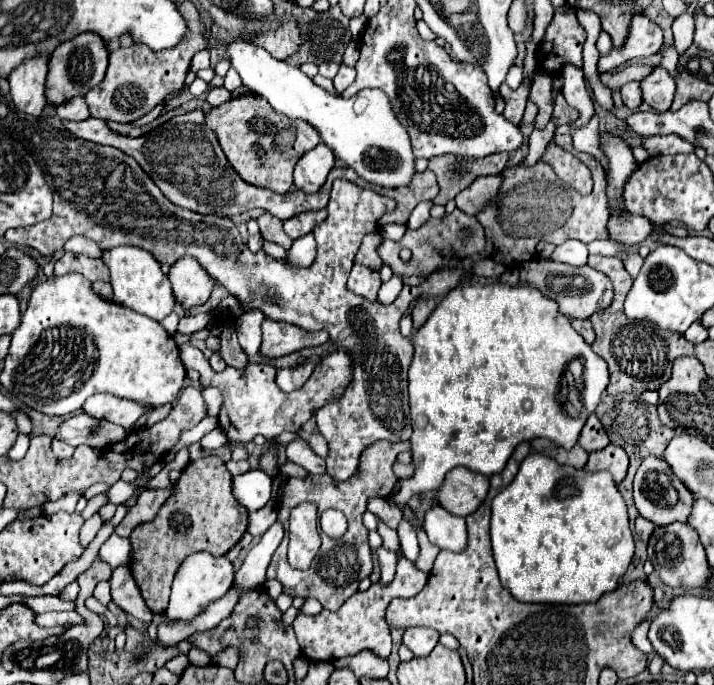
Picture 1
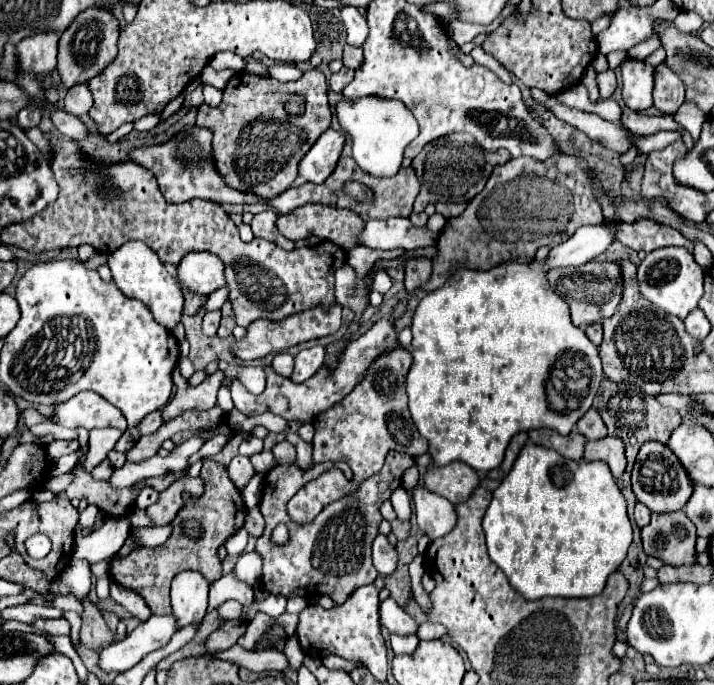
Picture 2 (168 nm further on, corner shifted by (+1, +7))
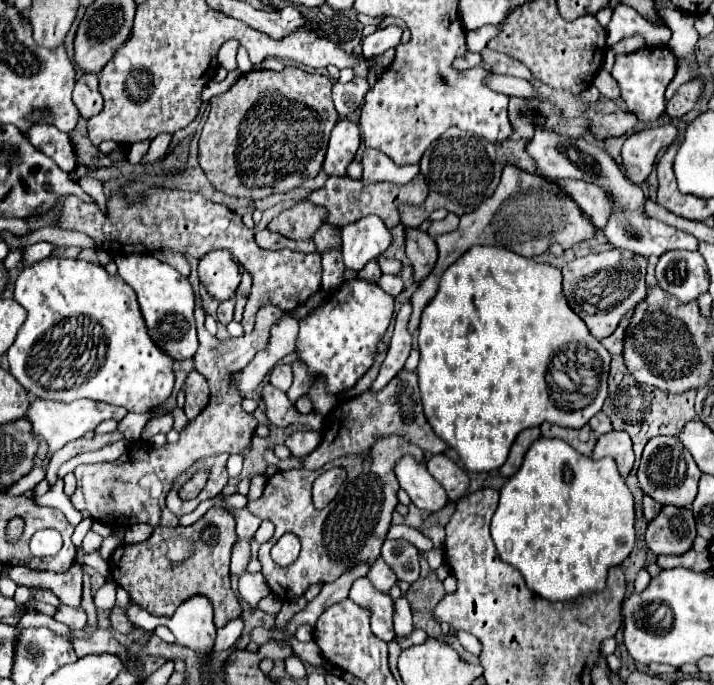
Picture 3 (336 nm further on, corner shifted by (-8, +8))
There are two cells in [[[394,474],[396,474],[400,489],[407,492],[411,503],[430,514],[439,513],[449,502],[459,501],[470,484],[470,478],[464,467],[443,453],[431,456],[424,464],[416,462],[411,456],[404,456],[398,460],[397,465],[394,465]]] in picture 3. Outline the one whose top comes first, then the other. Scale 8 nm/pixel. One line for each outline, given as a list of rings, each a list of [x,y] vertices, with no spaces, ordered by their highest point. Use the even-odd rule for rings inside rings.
[[[443,453],[431,456],[426,462],[426,468],[443,486],[450,502],[456,503],[467,492],[470,478],[464,467]]]
[[[404,456],[394,465],[394,474],[400,489],[407,492],[417,508],[430,514],[439,513],[450,502],[443,486],[427,471],[426,463],[421,464],[411,456]]]

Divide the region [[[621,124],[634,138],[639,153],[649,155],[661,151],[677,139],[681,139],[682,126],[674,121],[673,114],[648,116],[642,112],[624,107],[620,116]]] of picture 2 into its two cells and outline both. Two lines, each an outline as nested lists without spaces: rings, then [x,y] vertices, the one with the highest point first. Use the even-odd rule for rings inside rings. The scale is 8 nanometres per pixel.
[[[624,107],[620,116],[621,124],[631,135],[647,136],[659,131],[682,131],[682,126],[674,121],[673,114],[648,116],[642,112]]]
[[[659,131],[658,133],[647,136],[632,136],[635,145],[639,149],[639,153],[645,153],[646,155],[654,151],[661,151],[674,141],[677,141],[677,139],[681,139],[679,131]]]

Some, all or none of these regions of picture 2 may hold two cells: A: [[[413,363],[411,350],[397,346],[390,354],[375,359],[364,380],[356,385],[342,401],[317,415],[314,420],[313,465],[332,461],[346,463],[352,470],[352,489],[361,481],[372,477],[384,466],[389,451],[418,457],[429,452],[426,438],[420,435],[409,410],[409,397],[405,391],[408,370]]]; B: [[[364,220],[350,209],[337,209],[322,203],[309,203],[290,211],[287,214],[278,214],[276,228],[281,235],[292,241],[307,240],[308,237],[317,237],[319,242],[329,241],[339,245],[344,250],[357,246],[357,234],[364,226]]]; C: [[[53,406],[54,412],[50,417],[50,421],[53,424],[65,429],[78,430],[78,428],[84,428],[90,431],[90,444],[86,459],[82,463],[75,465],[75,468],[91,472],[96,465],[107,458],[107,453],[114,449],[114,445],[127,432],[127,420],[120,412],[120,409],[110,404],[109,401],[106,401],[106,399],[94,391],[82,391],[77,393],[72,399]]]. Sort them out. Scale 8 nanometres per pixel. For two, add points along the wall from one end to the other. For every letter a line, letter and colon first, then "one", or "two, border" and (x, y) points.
A: one
B: one
C: two, border (90, 431), (94, 427), (115, 427), (124, 432)

